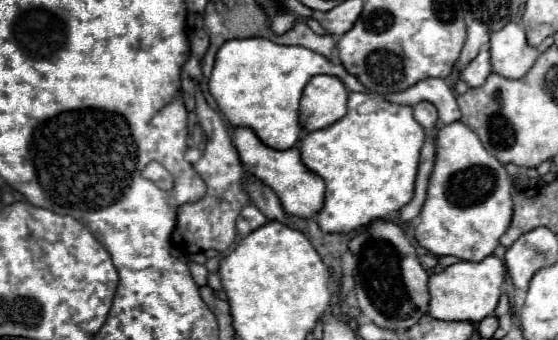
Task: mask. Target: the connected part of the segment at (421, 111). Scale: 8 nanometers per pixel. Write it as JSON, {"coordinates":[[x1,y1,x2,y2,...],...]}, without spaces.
{"coordinates":[[427,101,417,103,417,105,413,107,413,117,415,117,415,121,417,121,419,125,423,125,425,129,435,129,435,127,437,127,437,119,439,119,437,109,435,109,431,103,427,103]]}

